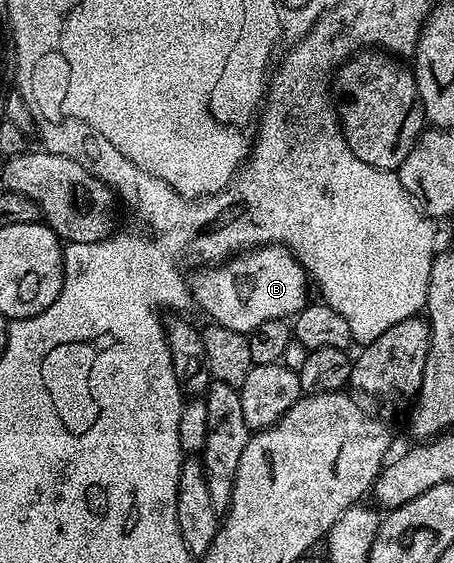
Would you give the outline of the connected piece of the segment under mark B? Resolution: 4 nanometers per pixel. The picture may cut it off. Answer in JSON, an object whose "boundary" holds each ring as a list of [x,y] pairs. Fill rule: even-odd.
{"boundary":[[[276,244],[257,246],[218,264],[204,265],[190,275],[189,285],[194,305],[199,305],[214,325],[245,335],[270,318],[298,314],[309,302],[307,271],[286,246]]]}

